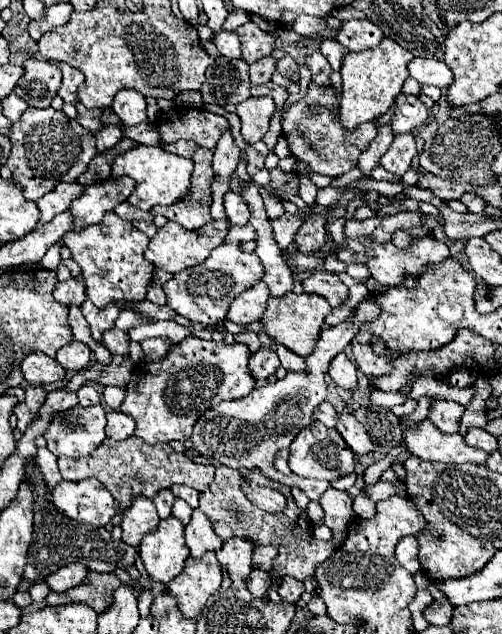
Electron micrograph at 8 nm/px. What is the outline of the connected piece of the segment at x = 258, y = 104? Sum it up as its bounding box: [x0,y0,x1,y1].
[236,98,276,144]

